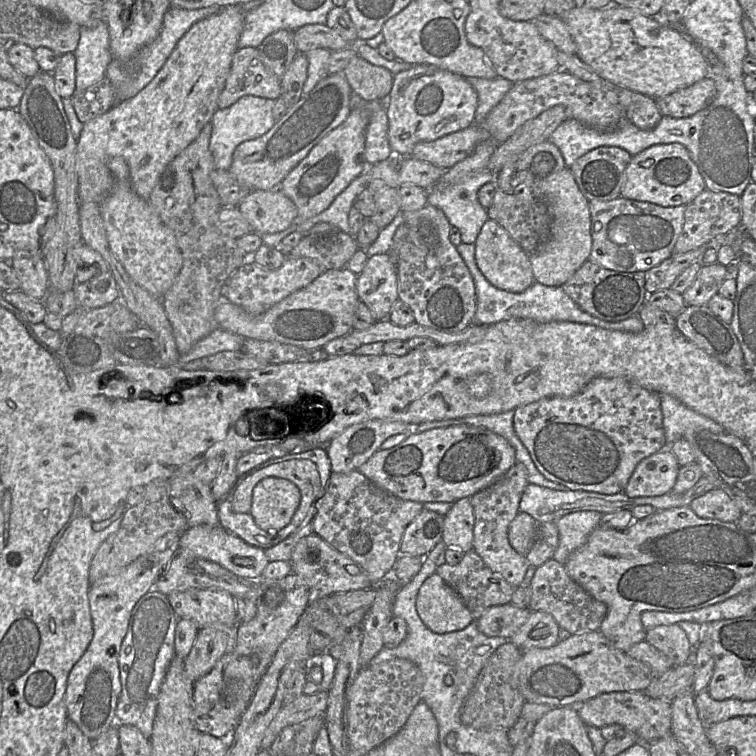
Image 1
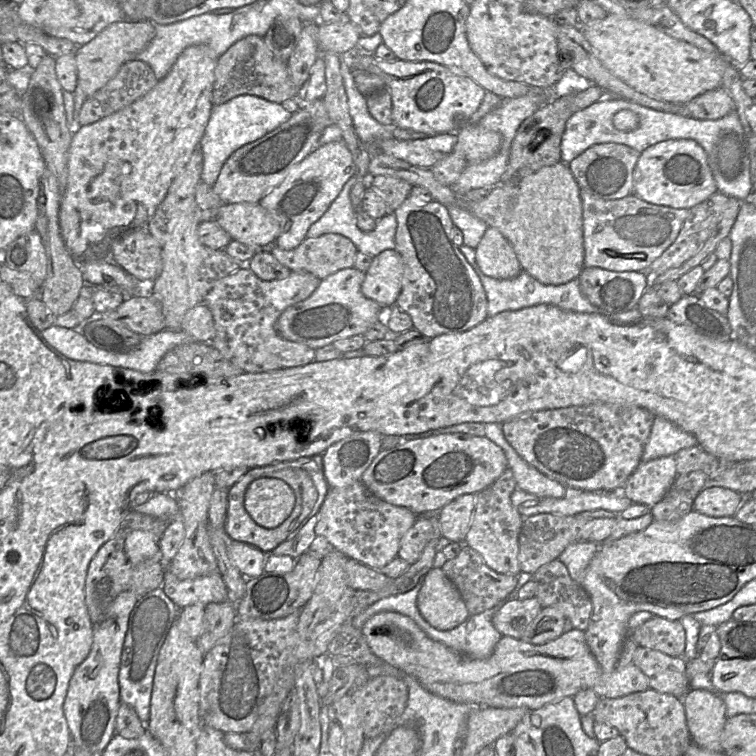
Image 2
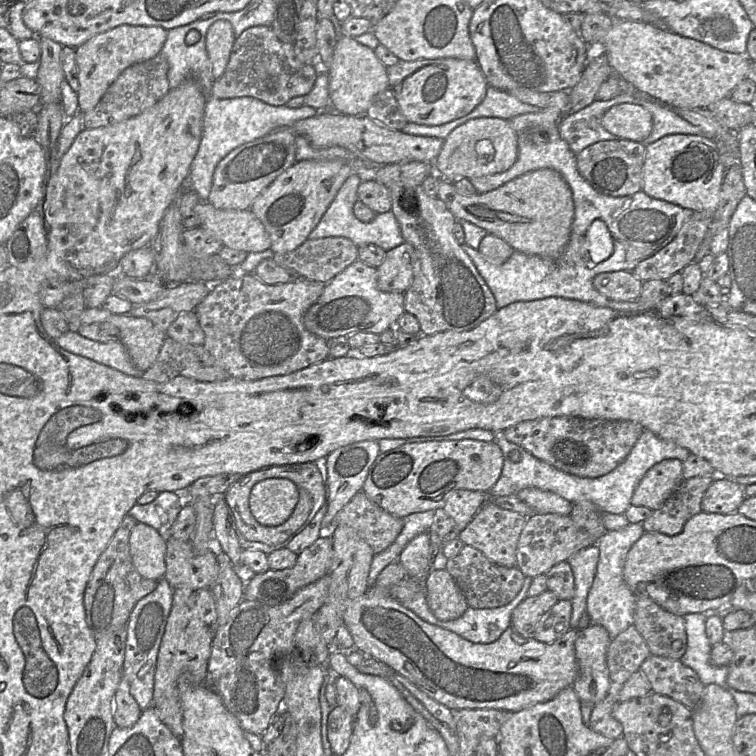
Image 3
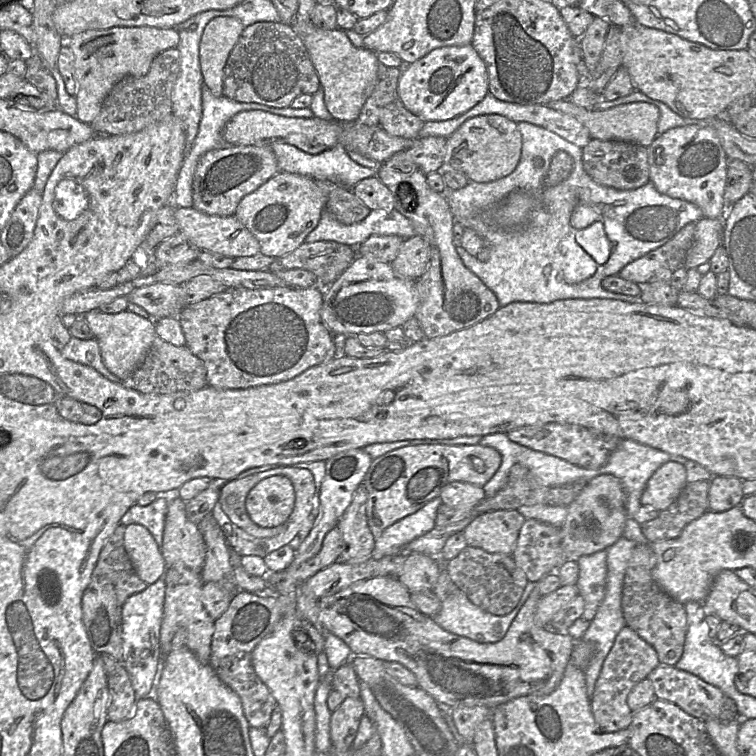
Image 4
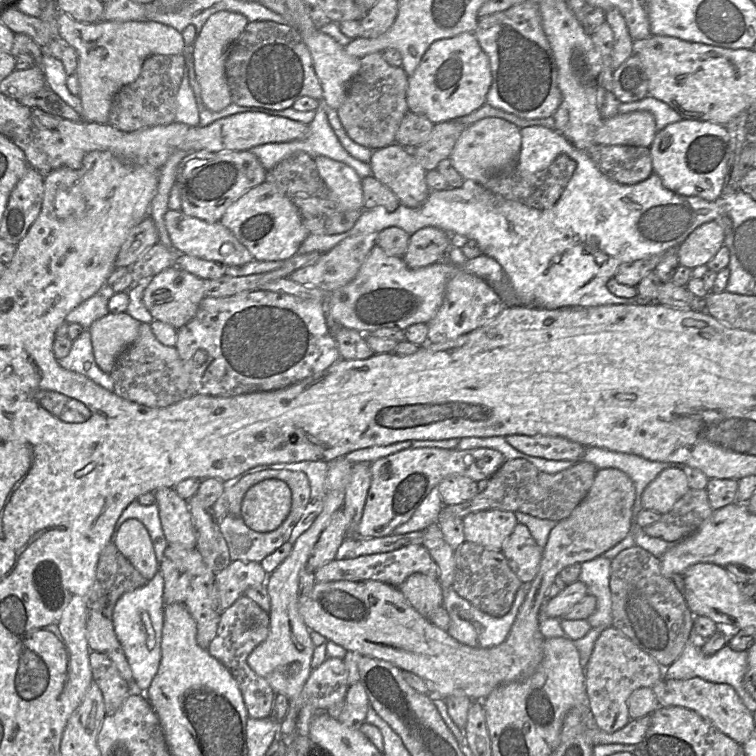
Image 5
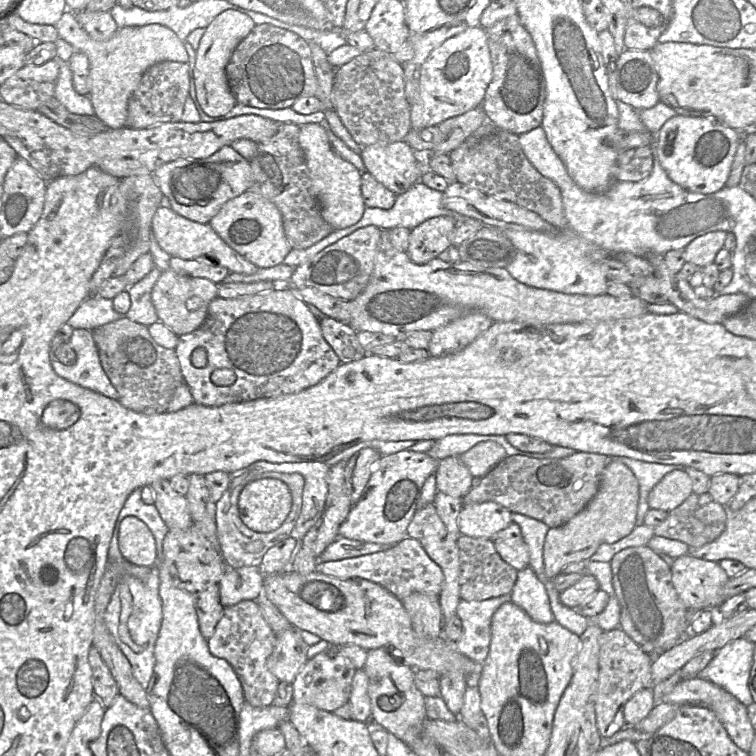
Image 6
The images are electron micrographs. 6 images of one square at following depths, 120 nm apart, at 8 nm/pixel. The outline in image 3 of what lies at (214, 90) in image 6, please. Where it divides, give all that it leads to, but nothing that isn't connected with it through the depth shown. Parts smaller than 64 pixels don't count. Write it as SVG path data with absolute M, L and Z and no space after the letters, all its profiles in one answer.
M217 20L209 27L206 35L206 51L214 80L223 75L235 41L236 36L229 21Z

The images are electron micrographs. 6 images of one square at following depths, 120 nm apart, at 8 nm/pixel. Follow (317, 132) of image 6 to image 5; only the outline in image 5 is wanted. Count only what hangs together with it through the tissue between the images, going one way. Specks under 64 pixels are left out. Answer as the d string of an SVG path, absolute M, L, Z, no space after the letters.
M318 156L314 160L333 199L346 210L363 211L362 179L356 171L345 163L326 156Z

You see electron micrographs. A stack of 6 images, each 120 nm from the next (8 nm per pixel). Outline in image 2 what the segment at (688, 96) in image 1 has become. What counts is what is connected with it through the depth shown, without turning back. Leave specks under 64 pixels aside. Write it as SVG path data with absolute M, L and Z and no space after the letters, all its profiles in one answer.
M717 88L714 90L707 91L693 98L691 101L684 104L683 114L675 115L688 116L699 120L717 120L733 111L735 111L735 104L732 98L723 88Z

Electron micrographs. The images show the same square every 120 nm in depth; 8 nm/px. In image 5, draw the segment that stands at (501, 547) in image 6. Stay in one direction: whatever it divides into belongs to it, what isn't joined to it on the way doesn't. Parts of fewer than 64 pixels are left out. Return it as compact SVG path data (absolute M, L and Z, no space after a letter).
M524 524L515 525L501 552L505 556L508 566L523 584L529 584L534 579L543 549L537 545Z

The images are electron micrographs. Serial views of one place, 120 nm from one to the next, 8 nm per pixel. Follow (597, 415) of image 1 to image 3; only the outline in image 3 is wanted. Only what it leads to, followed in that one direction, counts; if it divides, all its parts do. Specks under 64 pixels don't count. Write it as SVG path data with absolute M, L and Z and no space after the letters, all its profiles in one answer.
M546 417L528 420L503 431L505 438L536 458L568 474L599 477L613 471L628 456L645 429L627 420Z

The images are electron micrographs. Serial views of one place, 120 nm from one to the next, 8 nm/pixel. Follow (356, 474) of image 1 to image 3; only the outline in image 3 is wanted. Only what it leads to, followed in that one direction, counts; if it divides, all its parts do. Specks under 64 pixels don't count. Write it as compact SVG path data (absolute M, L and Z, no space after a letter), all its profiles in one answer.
M360 491L335 516L333 526L339 525L353 528L375 555L395 541L402 530L403 521Z

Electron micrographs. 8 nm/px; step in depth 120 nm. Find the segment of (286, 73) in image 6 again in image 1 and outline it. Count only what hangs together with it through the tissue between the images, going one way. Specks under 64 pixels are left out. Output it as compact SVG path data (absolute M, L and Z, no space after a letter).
M254 47L238 48L234 53L218 108L227 108L246 95L272 100L281 95L281 79L264 66L258 48Z

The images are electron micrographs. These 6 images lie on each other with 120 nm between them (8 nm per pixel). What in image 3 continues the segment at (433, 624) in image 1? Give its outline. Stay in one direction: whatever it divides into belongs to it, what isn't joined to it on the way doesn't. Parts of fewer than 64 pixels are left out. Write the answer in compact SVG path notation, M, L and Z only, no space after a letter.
M432 569L424 579L424 590L431 612L440 620L460 617L468 608L467 600L446 569Z

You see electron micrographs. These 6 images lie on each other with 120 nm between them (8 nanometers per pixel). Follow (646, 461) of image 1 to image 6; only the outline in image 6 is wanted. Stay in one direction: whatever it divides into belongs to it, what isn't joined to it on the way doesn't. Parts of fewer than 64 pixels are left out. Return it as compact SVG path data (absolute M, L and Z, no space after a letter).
M674 470L652 488L648 495L648 504L651 509L670 512L692 493L692 480L689 475L683 470Z

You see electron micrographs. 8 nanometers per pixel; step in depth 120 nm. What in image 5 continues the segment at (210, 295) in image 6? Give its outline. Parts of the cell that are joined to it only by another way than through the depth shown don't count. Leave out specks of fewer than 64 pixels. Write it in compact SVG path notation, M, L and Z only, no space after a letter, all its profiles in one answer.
M172 266L149 280L143 301L154 320L169 324L178 330L194 318L201 301L206 297L205 291L205 280L177 266Z

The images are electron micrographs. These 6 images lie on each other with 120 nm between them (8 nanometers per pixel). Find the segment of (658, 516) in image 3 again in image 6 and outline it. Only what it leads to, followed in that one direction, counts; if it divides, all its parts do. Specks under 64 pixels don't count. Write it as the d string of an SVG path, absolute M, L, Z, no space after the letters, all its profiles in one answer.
M708 492L692 493L681 505L668 512L667 518L653 529L656 536L679 540L695 549L717 539L725 530L727 519L727 507L714 501Z

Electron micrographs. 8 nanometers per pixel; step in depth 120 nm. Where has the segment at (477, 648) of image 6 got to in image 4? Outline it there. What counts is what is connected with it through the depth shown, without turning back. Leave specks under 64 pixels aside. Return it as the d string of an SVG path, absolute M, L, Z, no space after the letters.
M440 571L439 578L433 591L440 601L441 607L439 612L434 615L432 619L444 630L458 636L466 637L479 643L496 643L505 636L510 624L536 585L537 583L528 581L520 597L520 600L513 610L506 615L497 616L474 605L467 598L467 596L450 580L449 576L446 574L446 571Z

